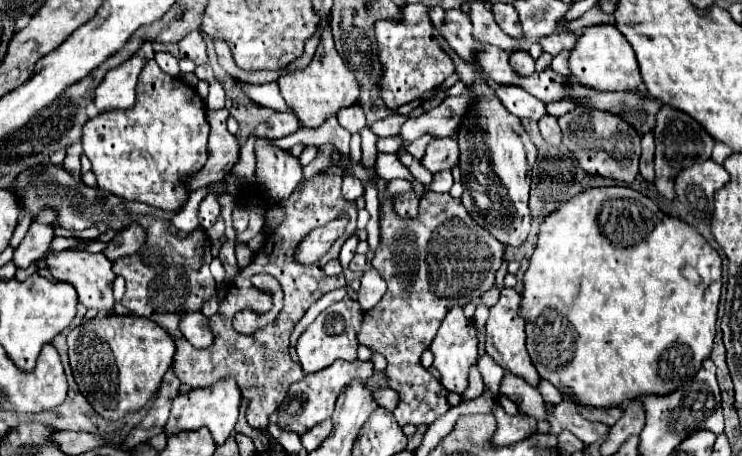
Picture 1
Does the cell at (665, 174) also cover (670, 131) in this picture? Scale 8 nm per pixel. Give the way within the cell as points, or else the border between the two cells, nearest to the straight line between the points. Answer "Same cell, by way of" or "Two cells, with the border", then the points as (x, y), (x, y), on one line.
Same cell, by way of (669, 153)

